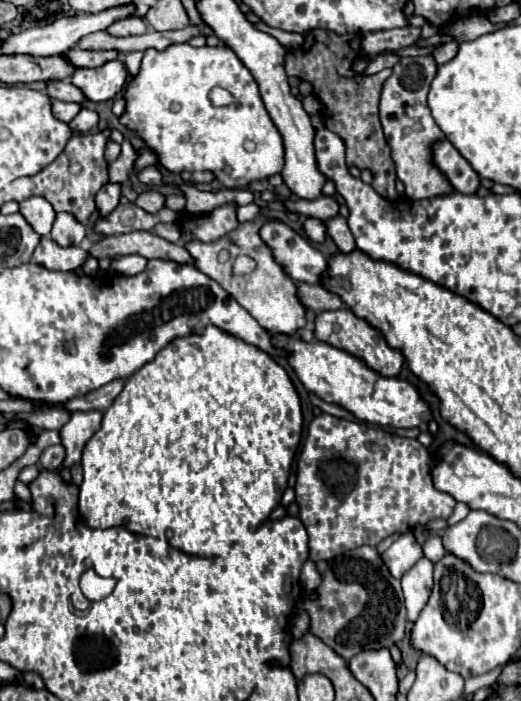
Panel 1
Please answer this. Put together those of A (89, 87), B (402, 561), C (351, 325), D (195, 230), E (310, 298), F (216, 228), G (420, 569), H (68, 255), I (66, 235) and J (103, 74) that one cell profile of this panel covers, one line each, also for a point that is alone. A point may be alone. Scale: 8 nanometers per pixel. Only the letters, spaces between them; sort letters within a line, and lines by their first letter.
A J
B
C
D F
E
G
H
I

